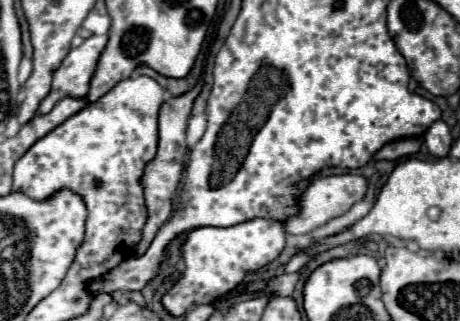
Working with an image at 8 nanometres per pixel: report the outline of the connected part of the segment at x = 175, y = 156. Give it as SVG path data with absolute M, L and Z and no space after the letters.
M192 88L190 92L178 96L178 98L170 98L168 102L162 104L160 108L160 116L158 116L158 132L160 132L160 140L158 140L158 152L156 158L146 166L144 176L142 176L142 184L144 184L144 198L146 198L146 208L148 208L148 222L144 224L142 230L142 240L136 246L136 256L142 256L148 250L148 244L152 244L156 232L160 230L160 226L172 216L172 198L174 192L178 188L178 182L182 178L182 170L184 170L184 160L188 154L188 146L186 146L186 122L190 118L190 110L192 104L198 96L200 88Z

